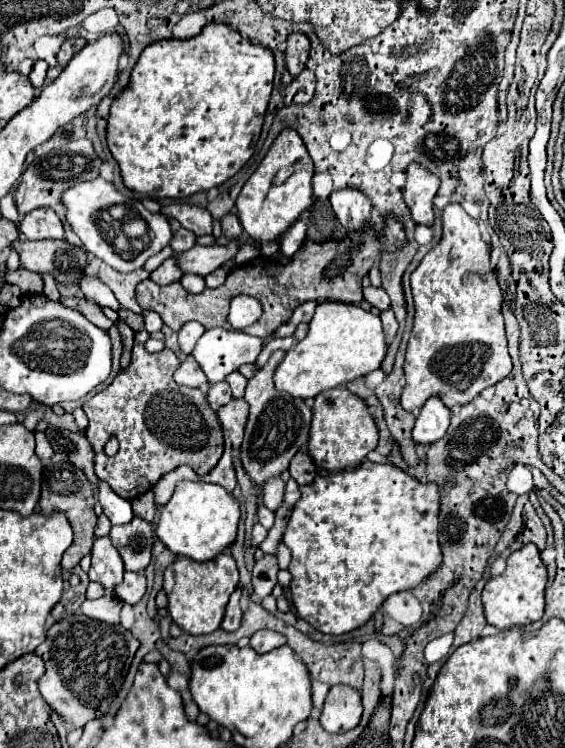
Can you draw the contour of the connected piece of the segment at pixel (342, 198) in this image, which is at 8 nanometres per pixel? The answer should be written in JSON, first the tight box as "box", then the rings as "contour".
{"box":[331,188,371,232],"contour":[[[343,188],[331,194],[331,208],[347,232],[363,230],[371,222],[371,202],[355,188]]]}

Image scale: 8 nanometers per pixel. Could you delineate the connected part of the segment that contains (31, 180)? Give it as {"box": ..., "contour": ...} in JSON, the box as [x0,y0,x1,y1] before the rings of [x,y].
{"box":[13,140,101,248],"contour":[[[75,140],[75,142],[69,142],[67,146],[63,146],[63,148],[59,148],[59,150],[49,152],[49,154],[43,156],[43,158],[35,158],[35,160],[27,166],[25,174],[19,178],[19,186],[15,188],[15,194],[13,194],[19,214],[25,216],[27,212],[31,212],[31,210],[35,210],[35,208],[41,208],[41,206],[53,208],[53,210],[59,214],[59,218],[61,218],[64,225],[65,239],[67,242],[84,248],[81,240],[73,230],[71,230],[69,224],[67,224],[65,208],[63,208],[63,204],[61,204],[59,198],[61,198],[61,194],[63,194],[67,188],[75,186],[77,182],[97,178],[97,176],[99,176],[99,168],[101,168],[101,158],[95,154],[95,150],[93,150],[93,146],[91,146],[89,140]]]}

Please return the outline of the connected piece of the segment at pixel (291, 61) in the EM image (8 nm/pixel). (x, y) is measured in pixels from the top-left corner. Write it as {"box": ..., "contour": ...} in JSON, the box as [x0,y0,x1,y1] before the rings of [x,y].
{"box":[285,34,309,78],"contour":[[[291,34],[287,38],[287,50],[285,50],[285,62],[287,62],[287,70],[289,74],[295,78],[301,74],[301,70],[305,68],[305,62],[309,58],[309,40],[305,34]]]}

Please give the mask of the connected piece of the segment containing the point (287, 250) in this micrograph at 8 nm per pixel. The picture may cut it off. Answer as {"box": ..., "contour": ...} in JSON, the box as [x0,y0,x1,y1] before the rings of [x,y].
{"box":[279,220,307,256],"contour":[[[297,220],[285,234],[283,234],[283,238],[279,240],[279,252],[283,254],[283,256],[293,256],[299,248],[301,248],[301,244],[303,244],[303,240],[305,240],[305,232],[307,232],[307,226],[301,222],[301,220]]]}

